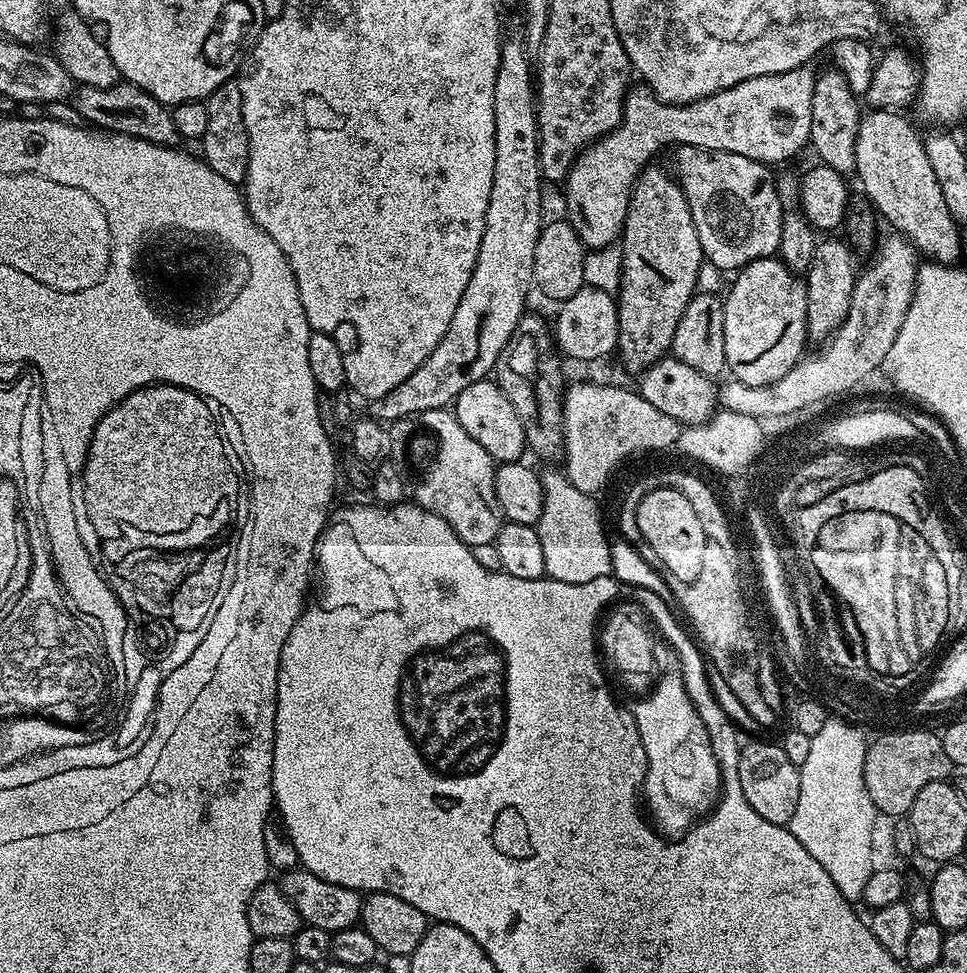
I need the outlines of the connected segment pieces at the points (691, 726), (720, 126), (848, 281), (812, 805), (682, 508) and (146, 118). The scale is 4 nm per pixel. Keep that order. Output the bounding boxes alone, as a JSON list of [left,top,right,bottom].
[[635,677,723,814],[562,66,818,250],[804,239,858,341],[786,718,878,902],[637,489,710,584],[74,82,178,146]]

